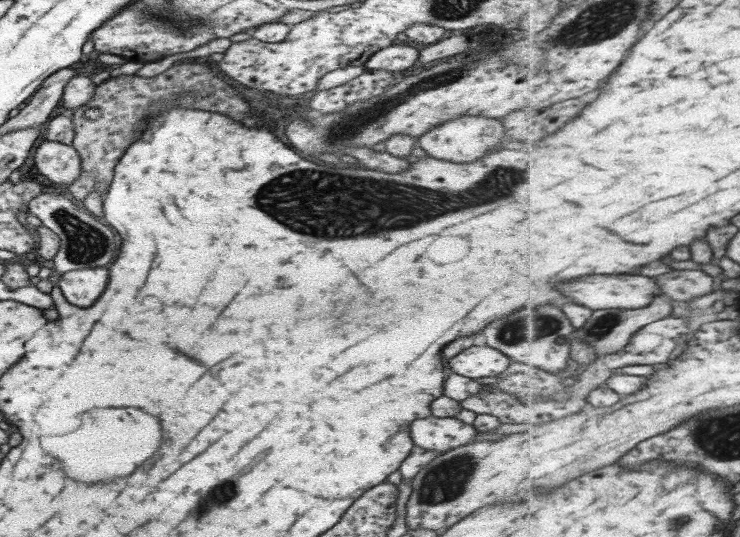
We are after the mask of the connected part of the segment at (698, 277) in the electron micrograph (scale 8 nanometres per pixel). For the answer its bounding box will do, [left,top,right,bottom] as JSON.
[659,270,719,303]

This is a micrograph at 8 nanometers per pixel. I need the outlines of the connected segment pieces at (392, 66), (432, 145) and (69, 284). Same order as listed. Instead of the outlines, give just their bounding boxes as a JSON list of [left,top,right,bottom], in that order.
[[363,42,418,72],[416,114,504,162],[53,267,107,308]]

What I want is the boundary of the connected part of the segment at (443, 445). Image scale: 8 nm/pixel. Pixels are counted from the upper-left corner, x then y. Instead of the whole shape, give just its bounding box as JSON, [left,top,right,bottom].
[409,415,478,451]

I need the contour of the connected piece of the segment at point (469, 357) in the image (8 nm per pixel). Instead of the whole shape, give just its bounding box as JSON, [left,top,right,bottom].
[447,346,512,379]

